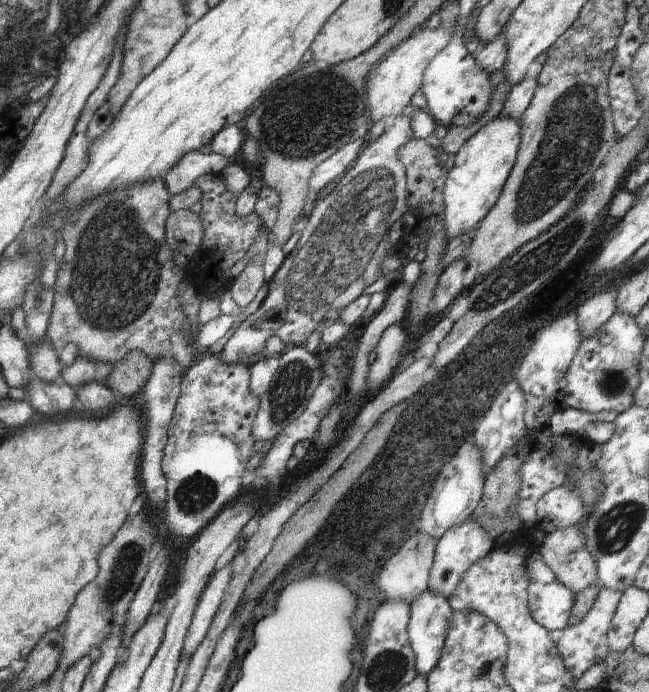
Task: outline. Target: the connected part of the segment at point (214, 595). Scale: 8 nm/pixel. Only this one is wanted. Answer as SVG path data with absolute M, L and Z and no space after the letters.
M237 555L222 569L214 571L200 595L188 634L184 639L183 653L186 658L191 658L204 636L208 634L210 624L212 624L211 620L214 618L218 606L220 606L222 595L232 578L234 560Z

